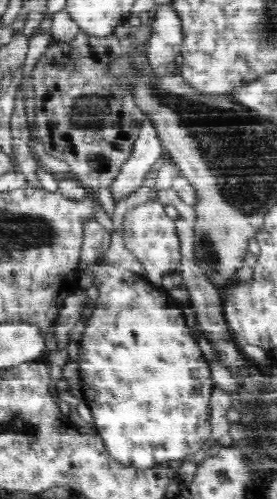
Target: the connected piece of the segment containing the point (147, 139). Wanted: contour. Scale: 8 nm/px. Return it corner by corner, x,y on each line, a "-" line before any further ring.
145,113
130,160
123,165
118,177
111,182
109,187
114,203
137,191
150,172
152,165
162,161
161,156
164,154
166,152
163,144
158,138
150,117

